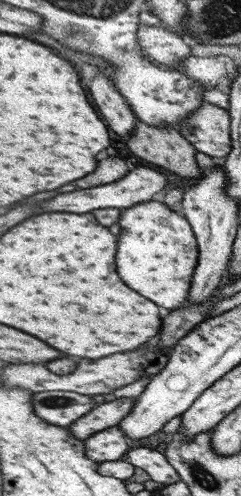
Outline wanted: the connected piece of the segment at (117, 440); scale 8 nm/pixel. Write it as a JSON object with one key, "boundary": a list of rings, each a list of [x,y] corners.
{"boundary":[[[118,426],[95,432],[84,440],[84,456],[96,463],[120,459],[128,448],[124,435]]]}

